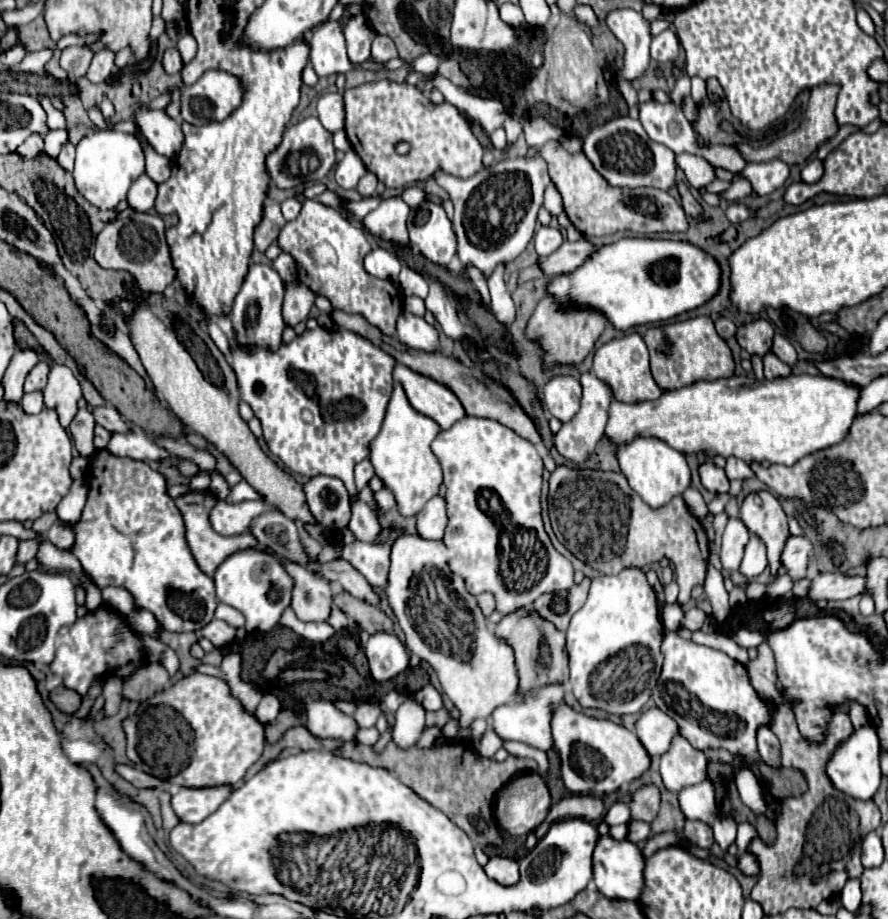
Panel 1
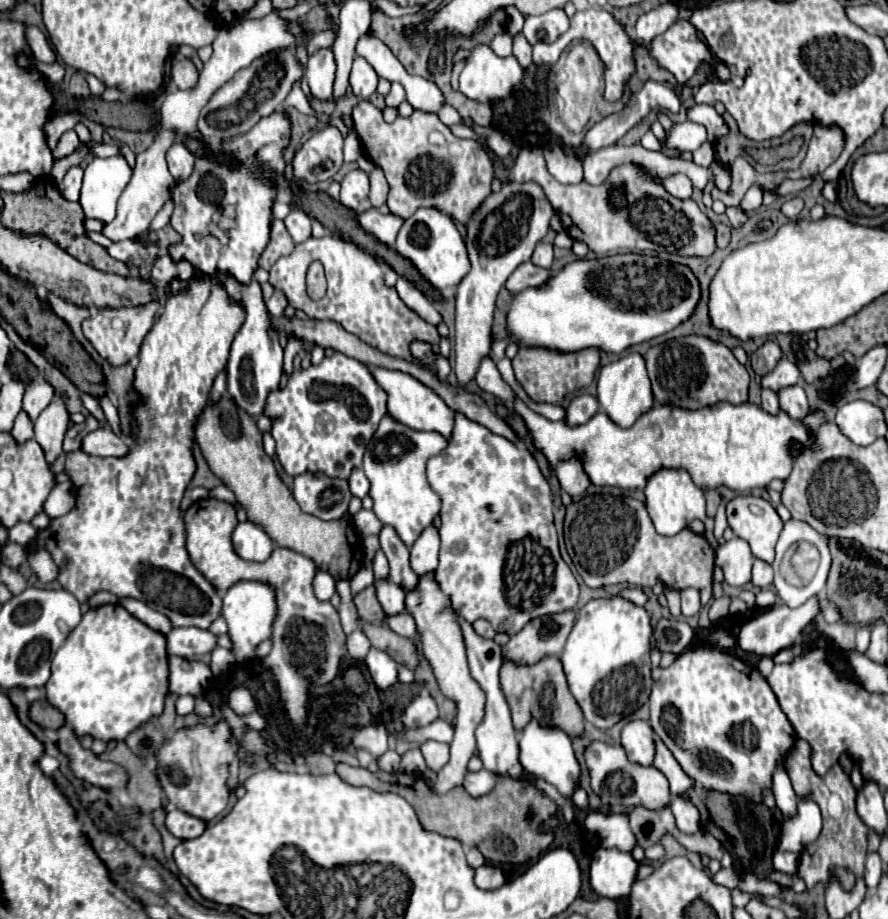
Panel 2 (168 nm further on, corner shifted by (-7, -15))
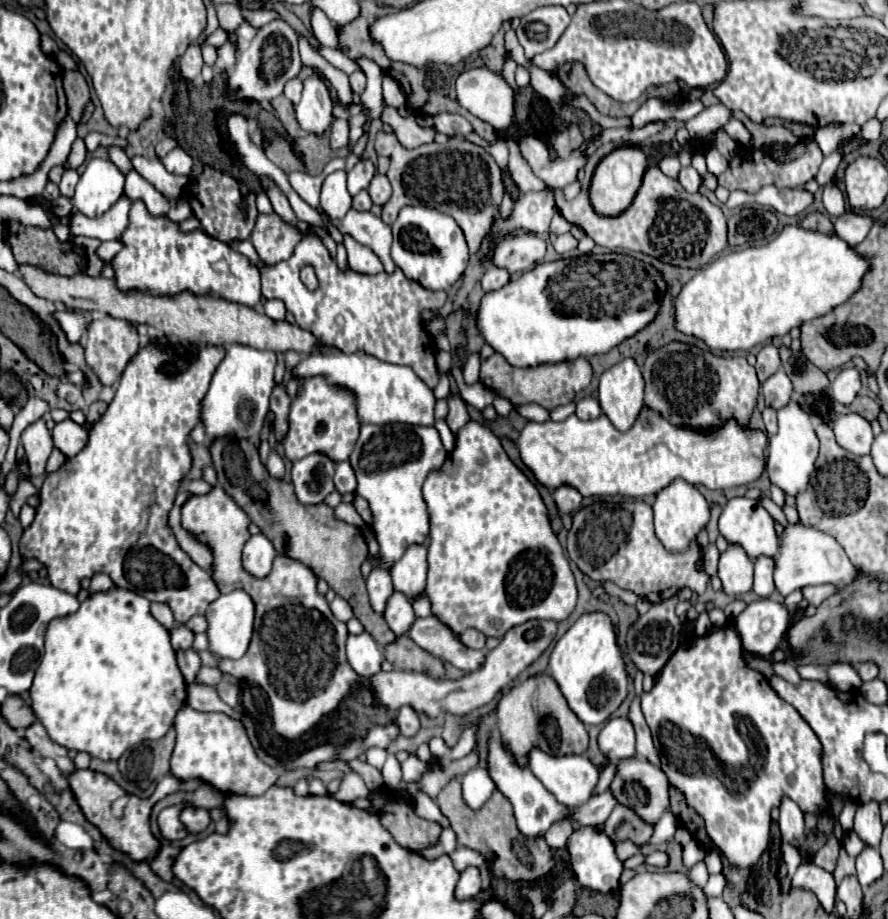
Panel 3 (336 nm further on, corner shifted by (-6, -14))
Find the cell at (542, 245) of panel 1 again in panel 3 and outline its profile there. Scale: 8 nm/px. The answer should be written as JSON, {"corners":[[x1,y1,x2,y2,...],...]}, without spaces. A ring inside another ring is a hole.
{"corners":[[522,233,506,237,498,243,494,251,492,263,506,269,510,275,518,275,530,271,538,263,542,263,546,253,546,243,534,233]]}

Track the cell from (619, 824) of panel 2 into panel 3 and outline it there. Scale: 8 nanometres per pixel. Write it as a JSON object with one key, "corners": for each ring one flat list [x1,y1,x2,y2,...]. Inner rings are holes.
{"corners":[[624,841,624,843,618,843,616,845,616,857,620,859,620,861,626,861,628,857,632,857,632,855,636,855,638,853,638,847,632,843,632,841]]}

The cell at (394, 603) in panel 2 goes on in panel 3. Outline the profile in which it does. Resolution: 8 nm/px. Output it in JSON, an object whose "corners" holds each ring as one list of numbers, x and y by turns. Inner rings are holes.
{"corners":[[398,591,388,599,388,607,384,611,384,619,388,623,388,627,394,631,396,637,406,635,410,631,410,627,416,621,414,609,408,603,408,599,404,599,404,595,400,595]]}

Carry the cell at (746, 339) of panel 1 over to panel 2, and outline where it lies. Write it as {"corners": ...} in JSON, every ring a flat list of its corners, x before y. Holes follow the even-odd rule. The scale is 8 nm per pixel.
{"corners":[[767,340,761,348,757,348,751,354,751,368,755,370,755,374,765,376,765,374,773,372,773,368,781,360,781,356,783,356,783,352,781,352,779,344,773,342,773,340]]}

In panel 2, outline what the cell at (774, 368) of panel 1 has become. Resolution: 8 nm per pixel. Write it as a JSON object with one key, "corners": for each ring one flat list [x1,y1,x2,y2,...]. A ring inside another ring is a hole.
{"corners":[[787,386,779,390,779,406,781,410,789,412,795,420,801,420,805,412,809,412,809,402,805,396,805,390,801,386]]}

